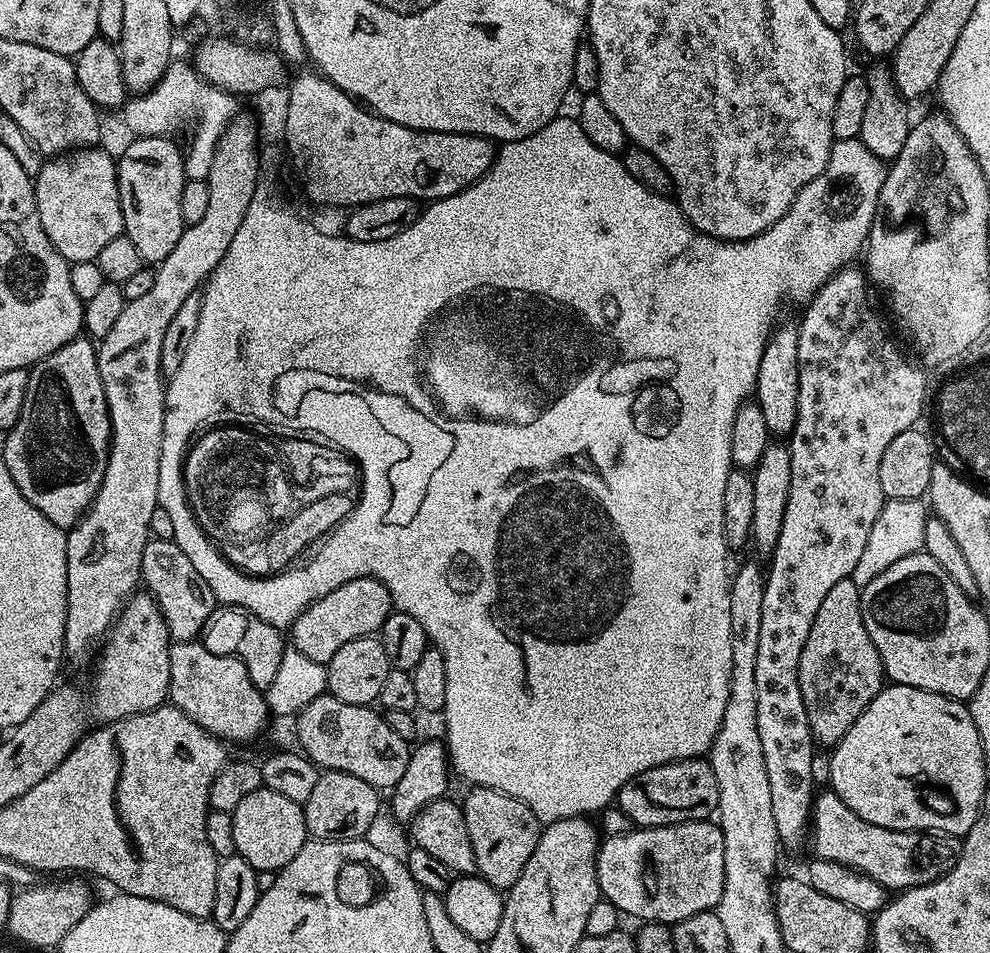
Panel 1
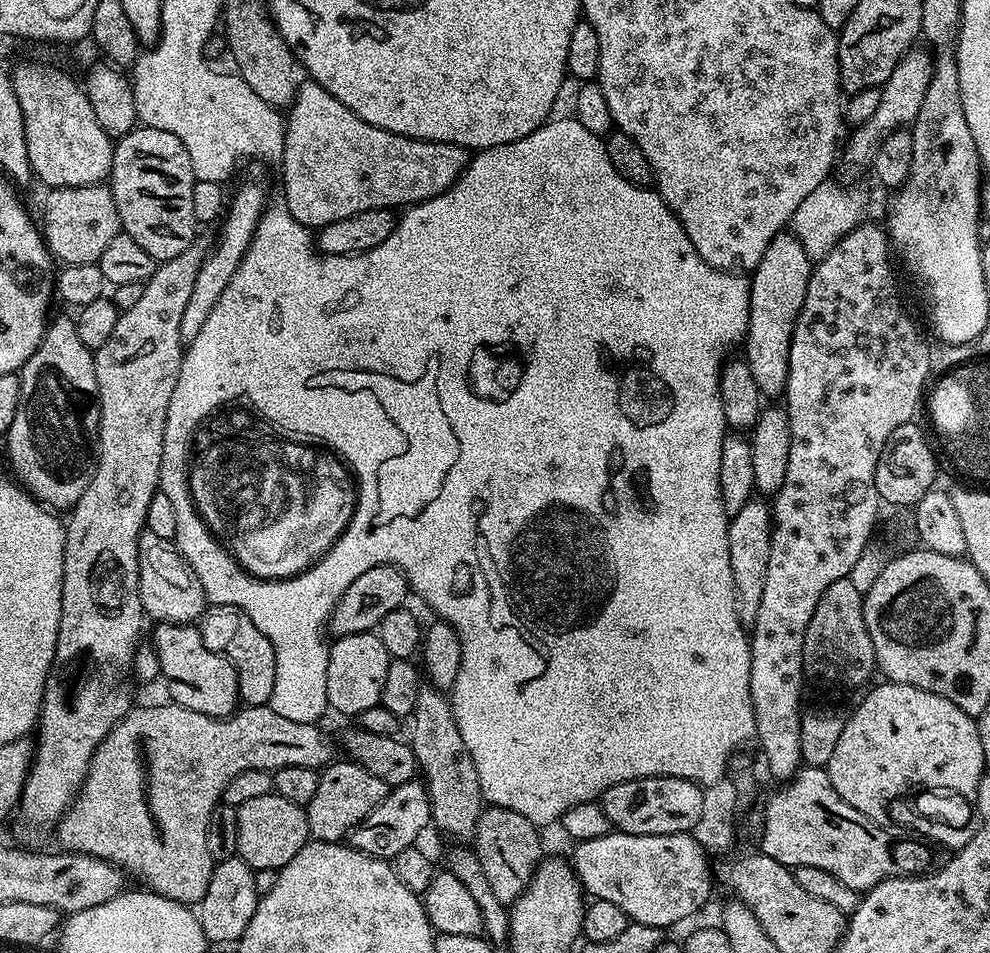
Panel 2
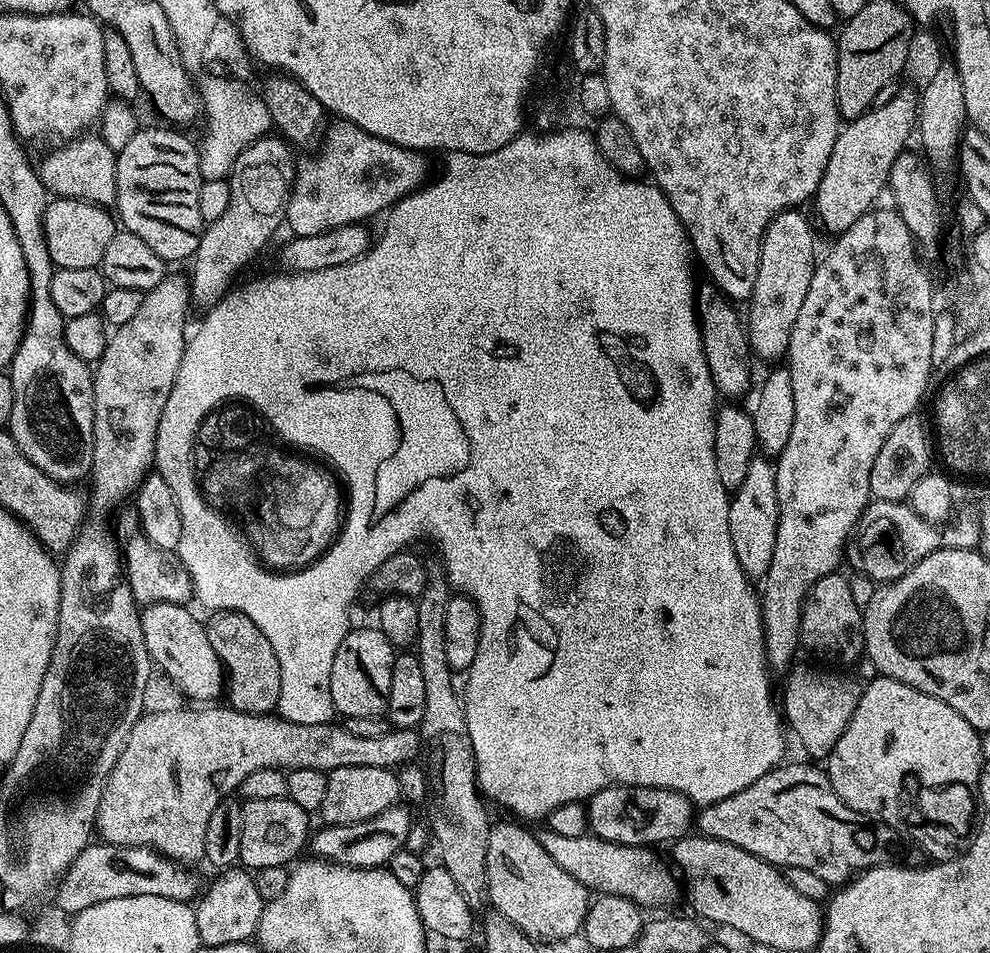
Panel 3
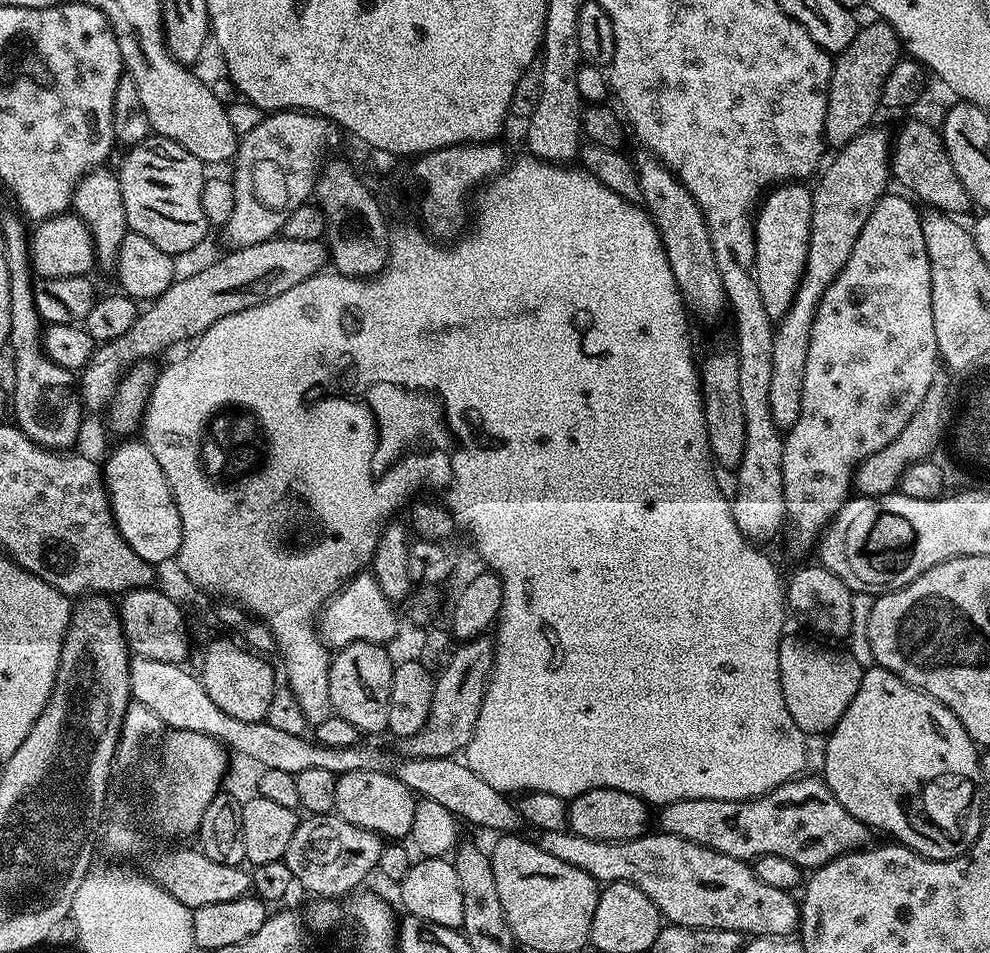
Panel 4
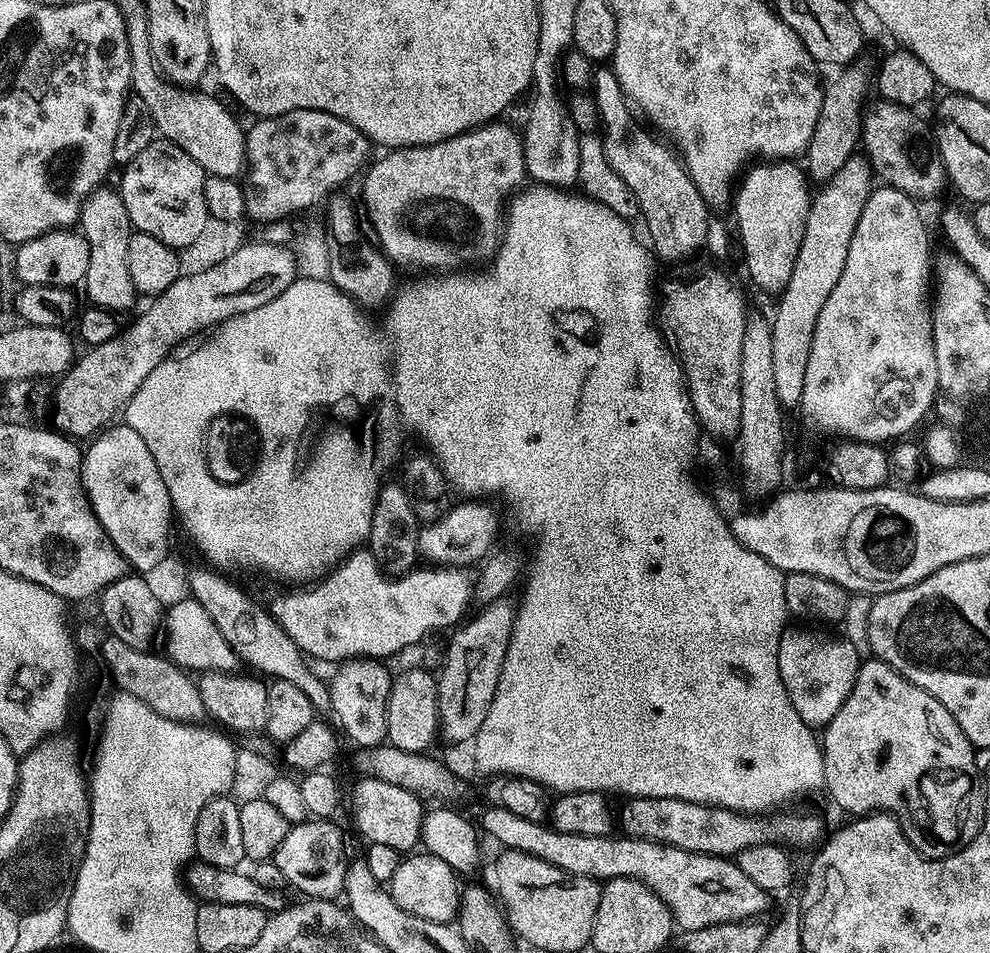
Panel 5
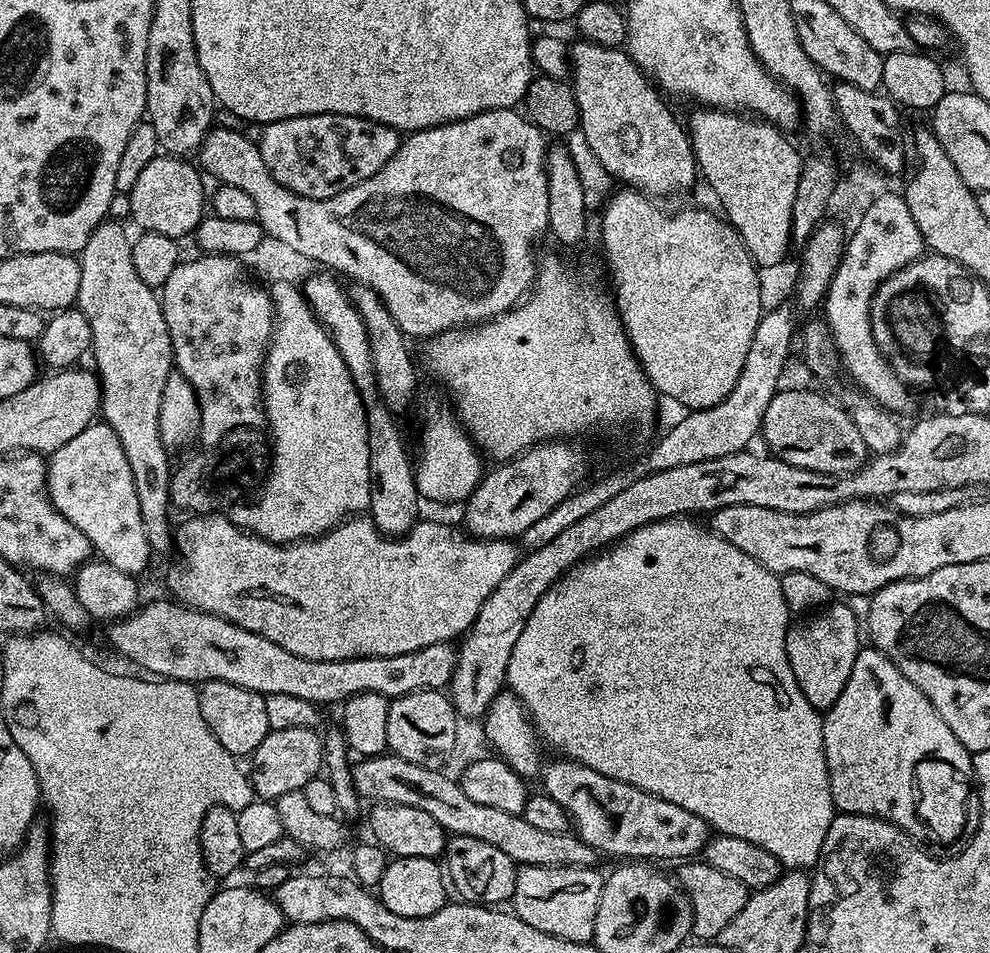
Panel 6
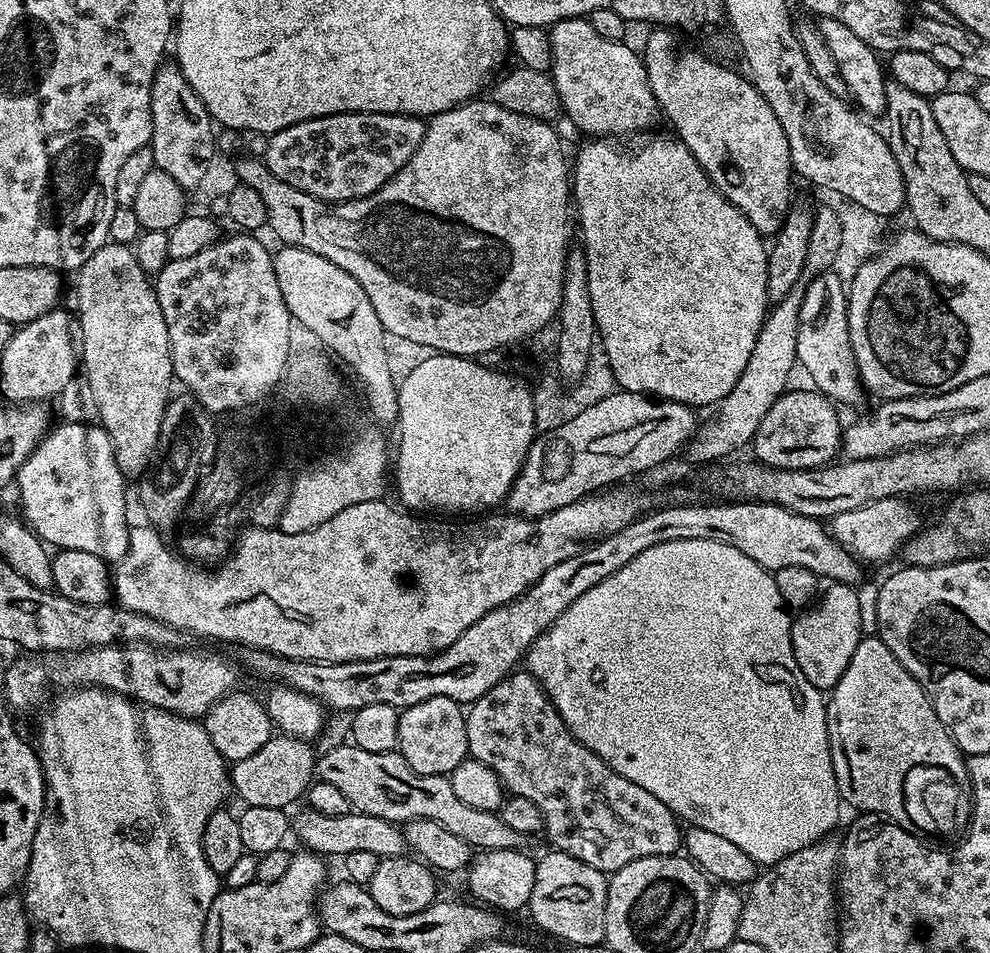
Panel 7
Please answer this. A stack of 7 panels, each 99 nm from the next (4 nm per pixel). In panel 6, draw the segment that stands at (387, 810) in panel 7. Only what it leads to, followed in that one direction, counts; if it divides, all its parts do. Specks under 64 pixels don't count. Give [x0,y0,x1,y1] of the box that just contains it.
[352,754,598,868]

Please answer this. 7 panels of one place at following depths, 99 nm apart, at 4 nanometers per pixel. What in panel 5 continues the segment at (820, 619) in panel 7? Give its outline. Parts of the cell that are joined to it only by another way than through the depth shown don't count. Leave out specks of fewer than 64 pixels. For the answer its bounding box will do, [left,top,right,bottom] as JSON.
[778,627,862,730]

